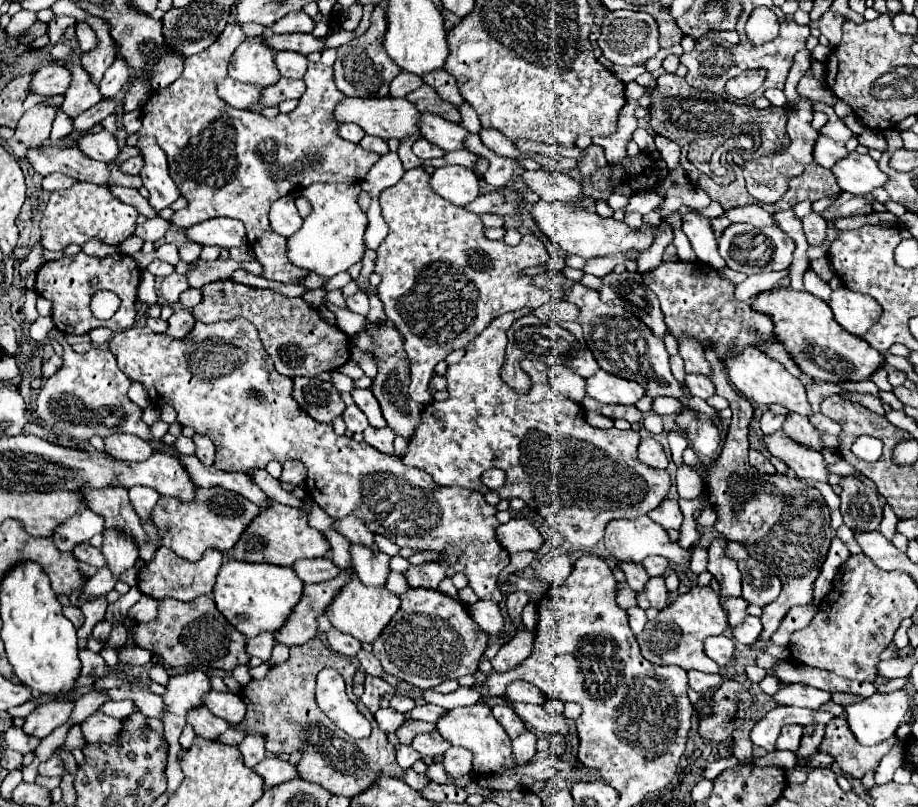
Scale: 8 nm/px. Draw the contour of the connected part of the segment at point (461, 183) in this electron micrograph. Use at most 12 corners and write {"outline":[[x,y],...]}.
{"outline":[[462,165],[436,169],[430,185],[460,207],[480,195],[478,177]]}

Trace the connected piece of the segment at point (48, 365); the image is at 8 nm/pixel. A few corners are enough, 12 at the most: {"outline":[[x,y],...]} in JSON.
{"outline":[[52,355],[42,365],[42,375],[50,377],[62,367],[62,357]]}

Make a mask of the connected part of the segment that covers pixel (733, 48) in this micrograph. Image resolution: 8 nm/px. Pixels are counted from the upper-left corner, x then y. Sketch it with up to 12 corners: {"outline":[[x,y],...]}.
{"outline":[[788,23],[760,47],[702,39],[680,63],[694,89],[726,95],[726,81],[746,69],[766,69],[764,87],[784,89],[808,25]]}

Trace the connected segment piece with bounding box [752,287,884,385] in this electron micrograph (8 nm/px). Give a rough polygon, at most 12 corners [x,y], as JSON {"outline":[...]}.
{"outline":[[778,287],[752,307],[818,383],[866,381],[884,355],[830,305]]}

